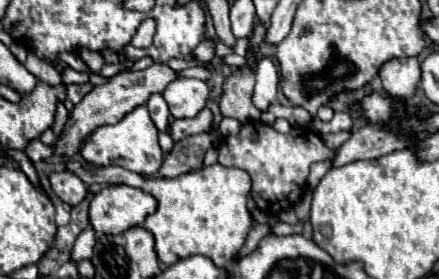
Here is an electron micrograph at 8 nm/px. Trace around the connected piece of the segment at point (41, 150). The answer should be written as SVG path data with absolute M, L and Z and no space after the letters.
M36 138L32 140L32 142L28 142L28 146L26 146L26 156L32 160L32 162L38 162L38 160L44 160L44 158L48 158L48 156L52 156L52 150L50 150L50 146L44 146L44 144L40 144Z

